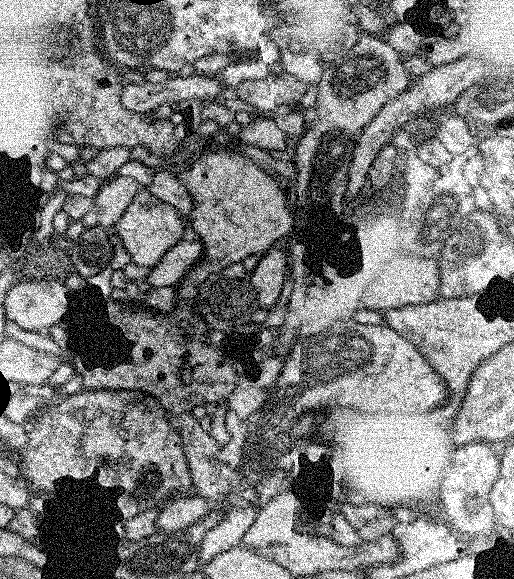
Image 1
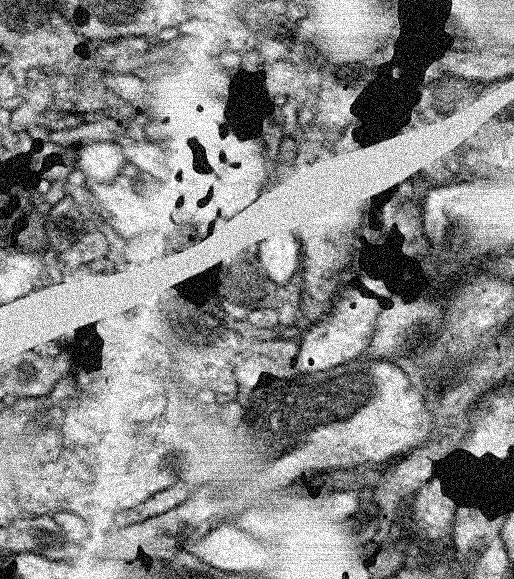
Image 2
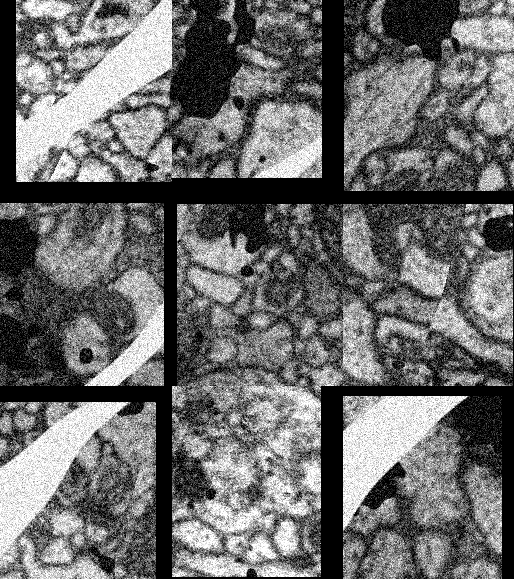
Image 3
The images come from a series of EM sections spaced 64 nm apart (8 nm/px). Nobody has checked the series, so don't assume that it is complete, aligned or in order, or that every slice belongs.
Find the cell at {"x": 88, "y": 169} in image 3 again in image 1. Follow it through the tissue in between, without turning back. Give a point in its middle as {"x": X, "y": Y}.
{"x": 115, "y": 195}

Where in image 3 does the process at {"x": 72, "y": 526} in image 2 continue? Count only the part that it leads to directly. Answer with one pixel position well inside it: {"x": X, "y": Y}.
{"x": 284, "y": 539}

